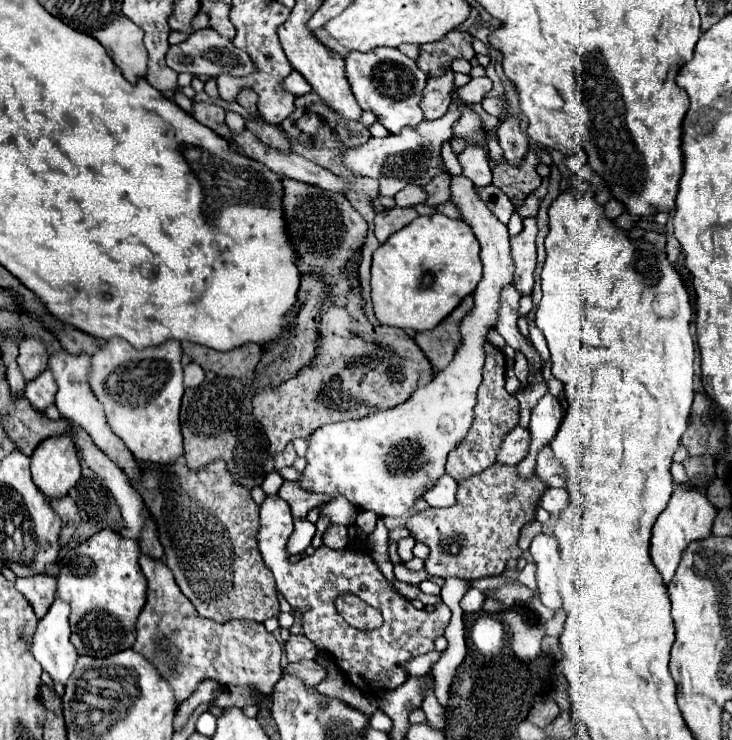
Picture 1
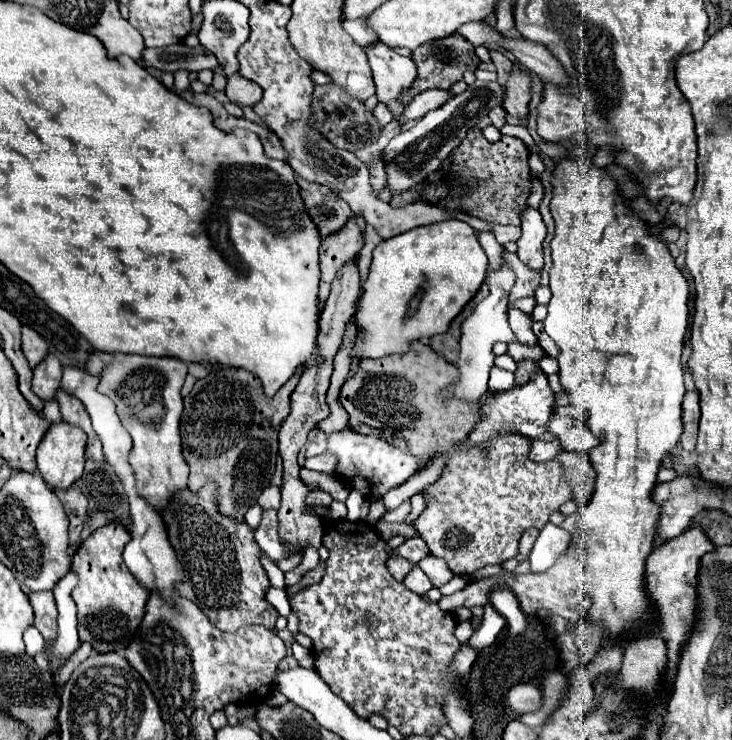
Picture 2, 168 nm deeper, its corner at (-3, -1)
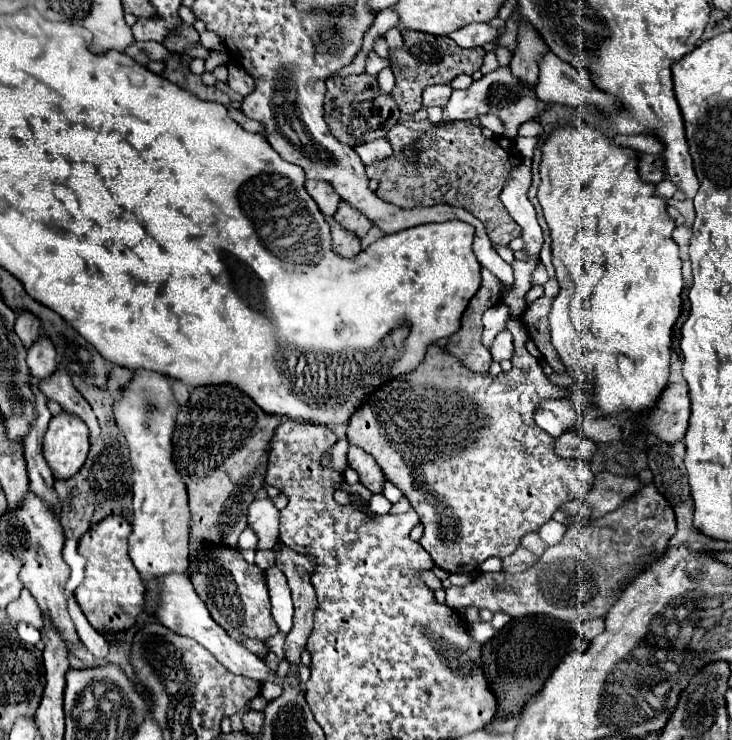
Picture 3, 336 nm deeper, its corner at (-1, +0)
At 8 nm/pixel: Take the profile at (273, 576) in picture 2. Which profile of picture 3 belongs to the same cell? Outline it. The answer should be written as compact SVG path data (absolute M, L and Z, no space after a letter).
M245 528L239 536L239 548L251 548L251 550L257 550L257 536L253 530Z

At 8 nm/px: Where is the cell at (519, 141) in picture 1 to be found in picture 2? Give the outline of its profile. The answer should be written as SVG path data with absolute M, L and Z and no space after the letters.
M517 67L513 69L513 75L507 81L507 99L503 101L503 109L513 117L525 117L527 115L527 103L529 103L529 77L521 73Z

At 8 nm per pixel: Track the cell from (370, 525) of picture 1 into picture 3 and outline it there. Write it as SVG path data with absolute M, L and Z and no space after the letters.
M375 494L375 496L371 496L369 510L371 510L373 514L387 514L387 512L391 510L391 502L389 502L385 496L381 496L381 494Z

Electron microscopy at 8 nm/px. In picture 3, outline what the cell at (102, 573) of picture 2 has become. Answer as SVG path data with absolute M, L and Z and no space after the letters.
M107 516L105 520L91 526L91 530L79 540L79 552L85 556L85 578L75 590L75 598L93 624L103 636L117 636L117 632L129 630L145 604L145 584L127 556L127 538L131 524L123 516Z

